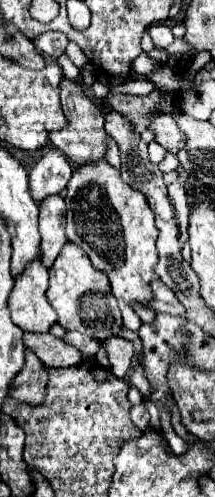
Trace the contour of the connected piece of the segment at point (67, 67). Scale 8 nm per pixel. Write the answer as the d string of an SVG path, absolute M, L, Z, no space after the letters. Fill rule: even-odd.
M63 54L63 56L59 56L59 64L61 64L61 68L63 68L63 76L65 78L73 78L73 80L79 80L79 68Z

